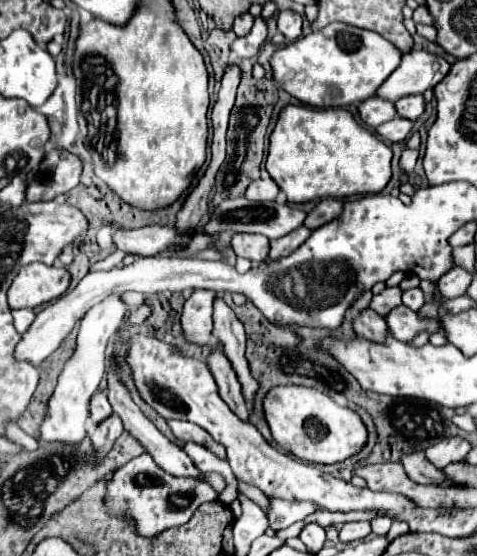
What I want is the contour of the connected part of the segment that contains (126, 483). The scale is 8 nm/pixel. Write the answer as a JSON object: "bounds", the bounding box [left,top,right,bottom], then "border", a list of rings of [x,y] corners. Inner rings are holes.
{"bounds":[106,454,218,536],"border":[[[144,454],[116,470],[112,482],[108,484],[106,504],[112,516],[132,516],[136,520],[136,530],[142,536],[156,536],[166,528],[186,524],[202,502],[216,500],[216,496],[218,494],[212,490],[212,486],[194,478],[170,476],[152,460],[152,456]]]}

